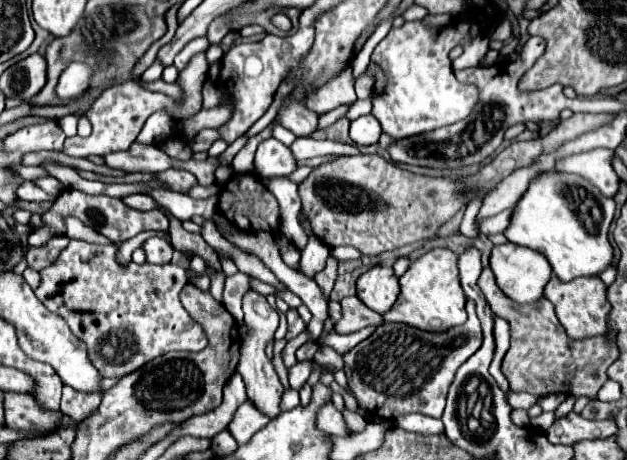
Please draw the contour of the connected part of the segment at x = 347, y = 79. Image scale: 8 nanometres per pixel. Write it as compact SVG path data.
M349 66L349 70L341 70L341 74L333 78L333 82L325 82L325 86L321 86L321 90L313 94L313 98L305 98L303 102L305 106L309 106L309 110L313 110L319 116L341 104L353 104L357 100L353 82L353 66Z

